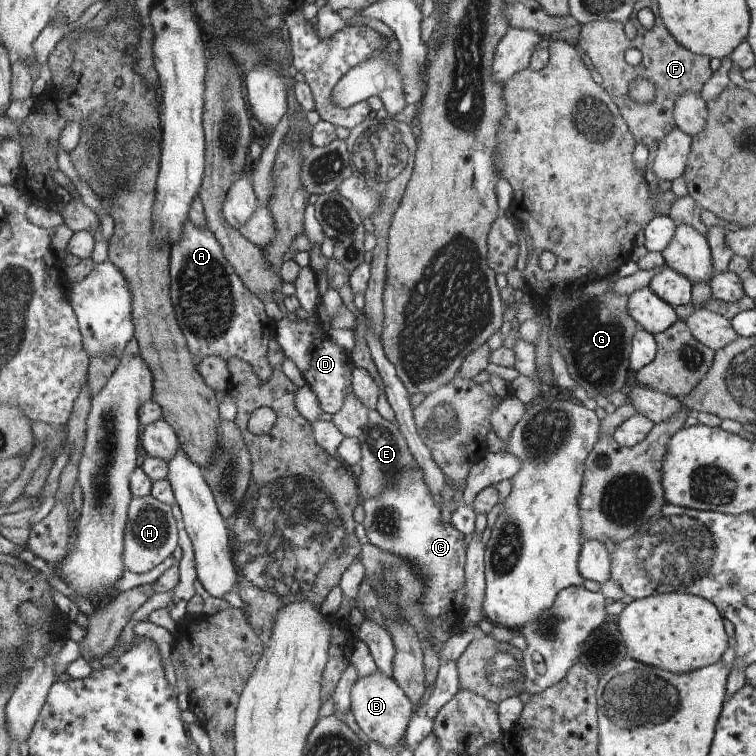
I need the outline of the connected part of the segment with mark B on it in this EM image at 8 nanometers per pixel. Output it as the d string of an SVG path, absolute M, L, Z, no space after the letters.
M377 670L372 676L358 678L350 692L352 714L362 732L368 736L368 742L376 742L384 748L397 748L398 744L405 738L408 731L408 722L414 712L412 702L402 692L402 687L393 679L386 676L384 672Z

